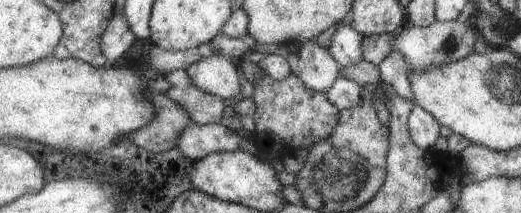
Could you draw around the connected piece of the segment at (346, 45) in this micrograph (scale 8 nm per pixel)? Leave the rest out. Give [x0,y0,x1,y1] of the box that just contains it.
[328,26,363,68]

